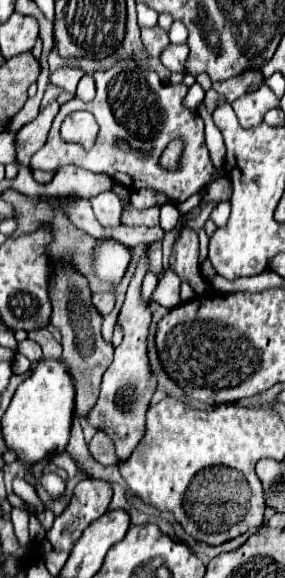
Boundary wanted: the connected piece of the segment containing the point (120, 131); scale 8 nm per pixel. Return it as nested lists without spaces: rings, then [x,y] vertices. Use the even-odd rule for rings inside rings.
[[[120,61],[110,71],[94,73],[96,79],[96,97],[90,103],[64,103],[54,117],[50,135],[46,145],[32,157],[30,169],[42,169],[42,171],[58,171],[66,165],[76,165],[94,173],[106,173],[120,185],[128,189],[140,189],[148,187],[154,191],[166,193],[174,201],[186,201],[190,195],[194,195],[202,185],[208,185],[215,180],[218,171],[213,166],[208,149],[205,144],[204,121],[196,111],[190,111],[182,107],[182,99],[186,95],[186,85],[174,85],[164,83],[154,71],[144,71],[136,67],[134,61]],[[86,109],[90,111],[98,125],[100,133],[90,151],[84,151],[84,155],[78,155],[78,143],[64,143],[60,139],[60,123],[64,117],[72,111]],[[122,137],[130,141],[134,147],[140,149],[152,149],[152,155],[148,159],[138,159],[134,153],[122,153],[114,147],[114,139]],[[178,137],[184,141],[184,151],[180,155],[176,169],[162,169],[158,165],[158,157],[166,149],[166,145]]]

